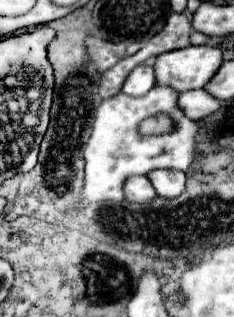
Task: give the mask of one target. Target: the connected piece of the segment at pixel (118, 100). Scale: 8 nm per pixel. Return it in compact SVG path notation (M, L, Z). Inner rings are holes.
M153 86L149 94L141 98L127 96L119 92L117 96L103 100L101 106L95 112L95 122L91 136L83 148L85 154L85 184L81 192L81 200L73 204L67 210L79 210L95 202L121 202L125 200L123 184L129 176L135 174L149 174L157 168L171 168L187 172L191 164L195 162L197 150L195 150L195 136L199 130L199 124L195 120L189 120L177 106L179 92L173 92L169 86ZM157 112L169 112L171 118L177 122L177 130L173 134L165 136L141 136L137 132L137 126L143 118L157 114Z

